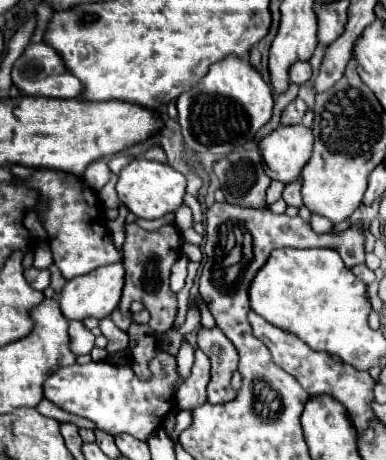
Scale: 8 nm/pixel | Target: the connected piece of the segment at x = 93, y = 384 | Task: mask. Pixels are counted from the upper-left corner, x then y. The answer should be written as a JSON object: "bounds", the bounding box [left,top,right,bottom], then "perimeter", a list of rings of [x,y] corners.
{"bounds":[43,351,179,441],"perimeter":[[[157,351],[157,357],[151,361],[149,367],[153,373],[149,381],[141,381],[131,369],[125,383],[125,369],[131,369],[131,363],[115,367],[109,361],[91,361],[87,365],[59,367],[53,375],[45,379],[43,395],[67,413],[91,419],[93,423],[97,423],[99,429],[107,431],[109,435],[129,433],[145,441],[161,426],[163,417],[173,407],[173,383],[179,378],[175,357]]]}

